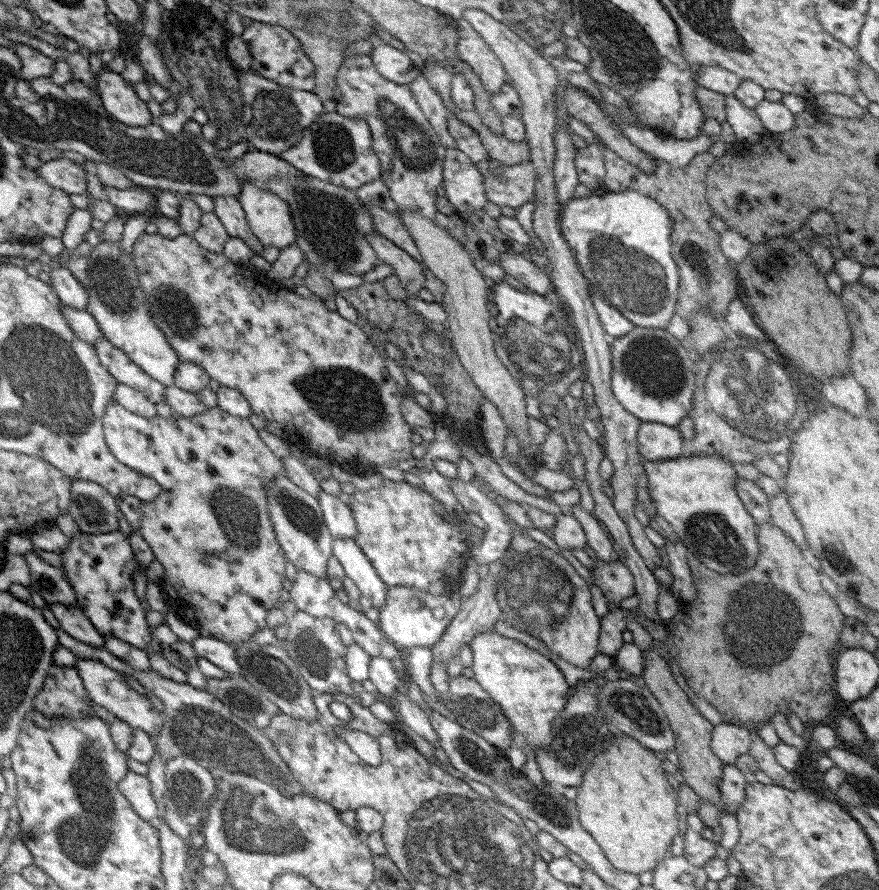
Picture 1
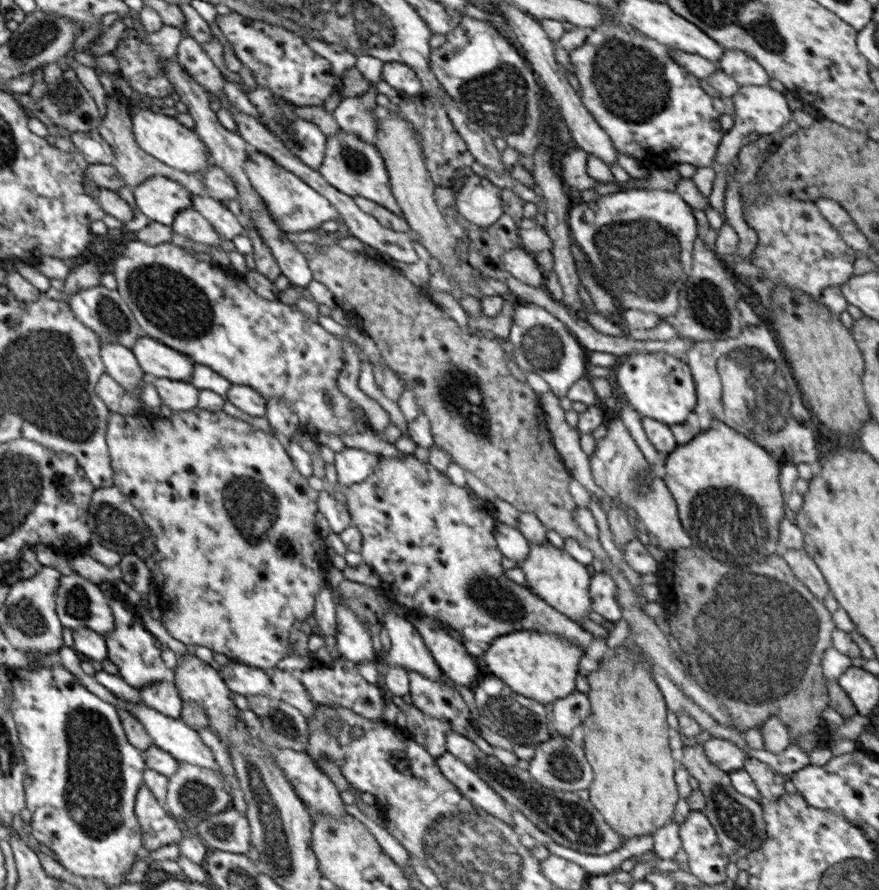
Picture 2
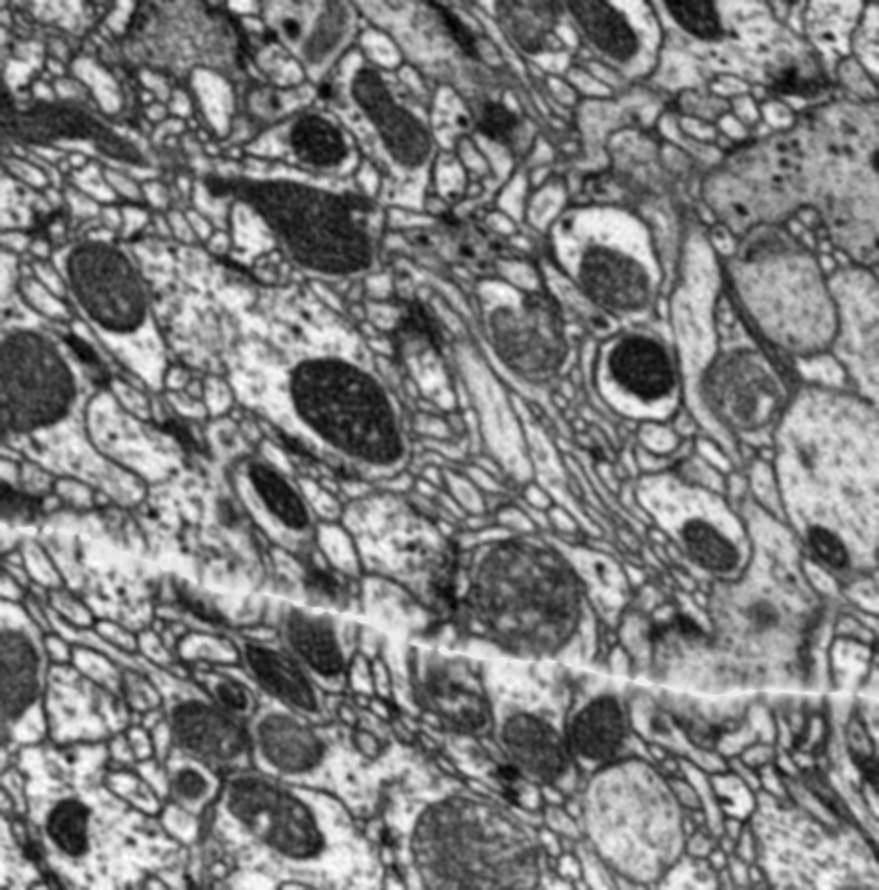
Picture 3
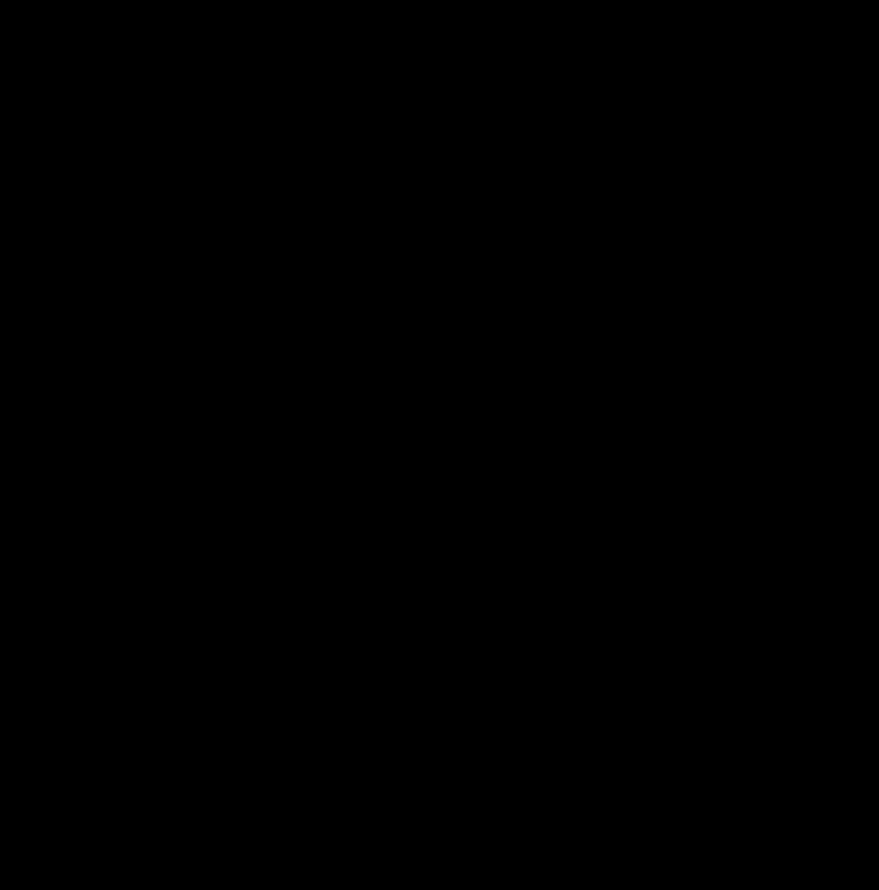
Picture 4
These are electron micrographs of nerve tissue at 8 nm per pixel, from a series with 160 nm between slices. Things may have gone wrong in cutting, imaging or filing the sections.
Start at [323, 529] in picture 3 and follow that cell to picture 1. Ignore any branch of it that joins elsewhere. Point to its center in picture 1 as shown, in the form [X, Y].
[356, 565]

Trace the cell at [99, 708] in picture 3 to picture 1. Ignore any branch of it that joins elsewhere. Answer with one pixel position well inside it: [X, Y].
[62, 696]

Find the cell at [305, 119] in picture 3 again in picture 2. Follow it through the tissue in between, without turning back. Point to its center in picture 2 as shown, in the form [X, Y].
[357, 169]

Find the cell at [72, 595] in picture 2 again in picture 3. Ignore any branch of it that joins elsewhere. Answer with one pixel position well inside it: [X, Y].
[36, 562]

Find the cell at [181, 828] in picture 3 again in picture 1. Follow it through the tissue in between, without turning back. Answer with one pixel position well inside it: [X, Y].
[175, 861]

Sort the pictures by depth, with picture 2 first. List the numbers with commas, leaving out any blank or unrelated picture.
2, 1, 3

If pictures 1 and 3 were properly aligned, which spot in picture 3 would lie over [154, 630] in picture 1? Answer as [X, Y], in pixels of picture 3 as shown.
[161, 631]

